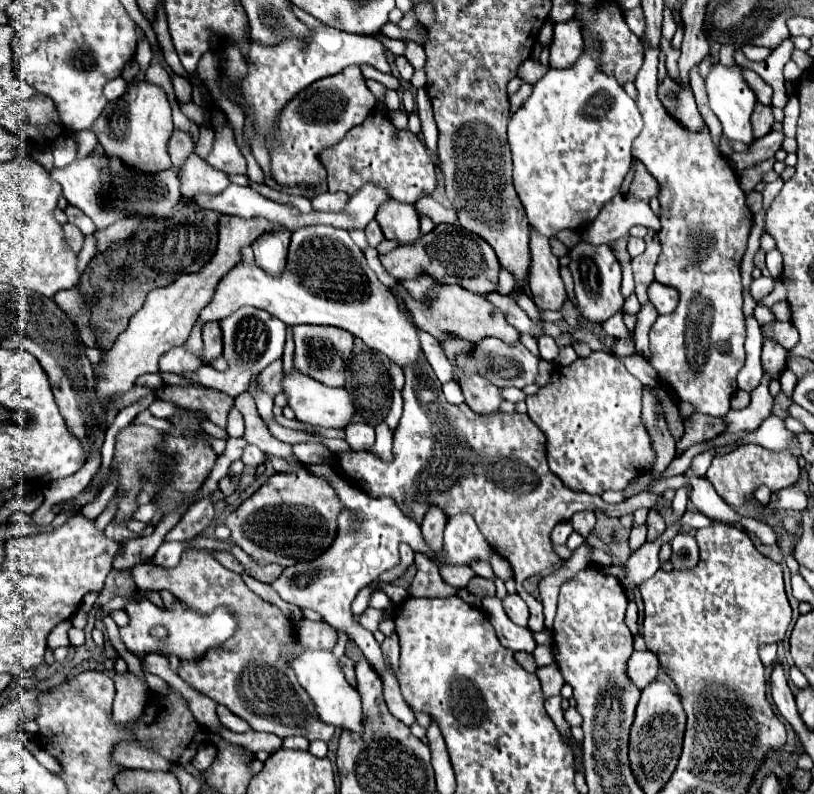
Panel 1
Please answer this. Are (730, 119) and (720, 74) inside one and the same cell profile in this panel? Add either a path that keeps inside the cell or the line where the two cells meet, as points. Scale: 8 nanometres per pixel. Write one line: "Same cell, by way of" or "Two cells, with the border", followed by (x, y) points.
Same cell, by way of (729, 97)

